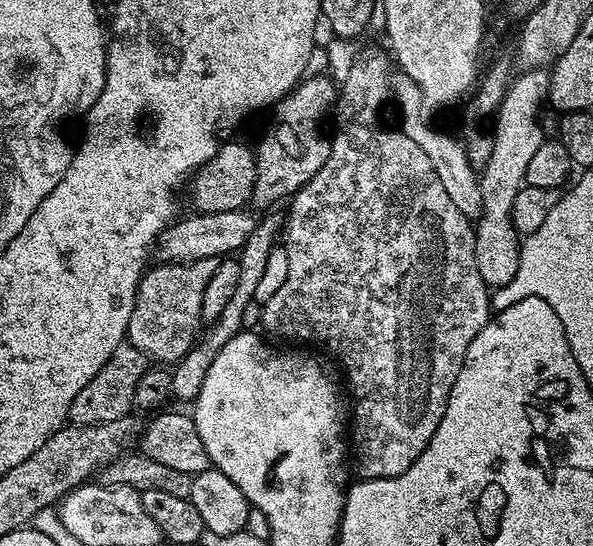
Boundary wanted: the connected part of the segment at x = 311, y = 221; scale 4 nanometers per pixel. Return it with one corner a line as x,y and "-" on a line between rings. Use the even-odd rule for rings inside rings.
375,48
361,52
353,60
345,81
340,81
337,103
331,120
331,143
327,162
299,189
288,201
289,214
284,217
283,247
287,250
287,279
276,294
271,294
261,305
262,316
260,327
270,337
282,336
285,340
302,340
302,345
318,344
326,348
339,363
345,367
345,376
349,379
349,388
353,391
353,412
351,408
351,456
357,459
357,476
363,480
375,478
395,478
427,450
435,430
439,430
439,422
443,422
443,414
447,410
447,402
451,394
451,386
455,386
455,378
459,378
459,370
463,366
463,358
467,354
467,346
483,330
483,326
491,318
491,292
486,287
475,262
474,225
470,217
464,216
451,202
447,190
443,190
443,182
439,182
439,174
435,174
435,166
427,159
427,154
407,138
400,127
385,121
385,107
391,104
391,80
388,57

